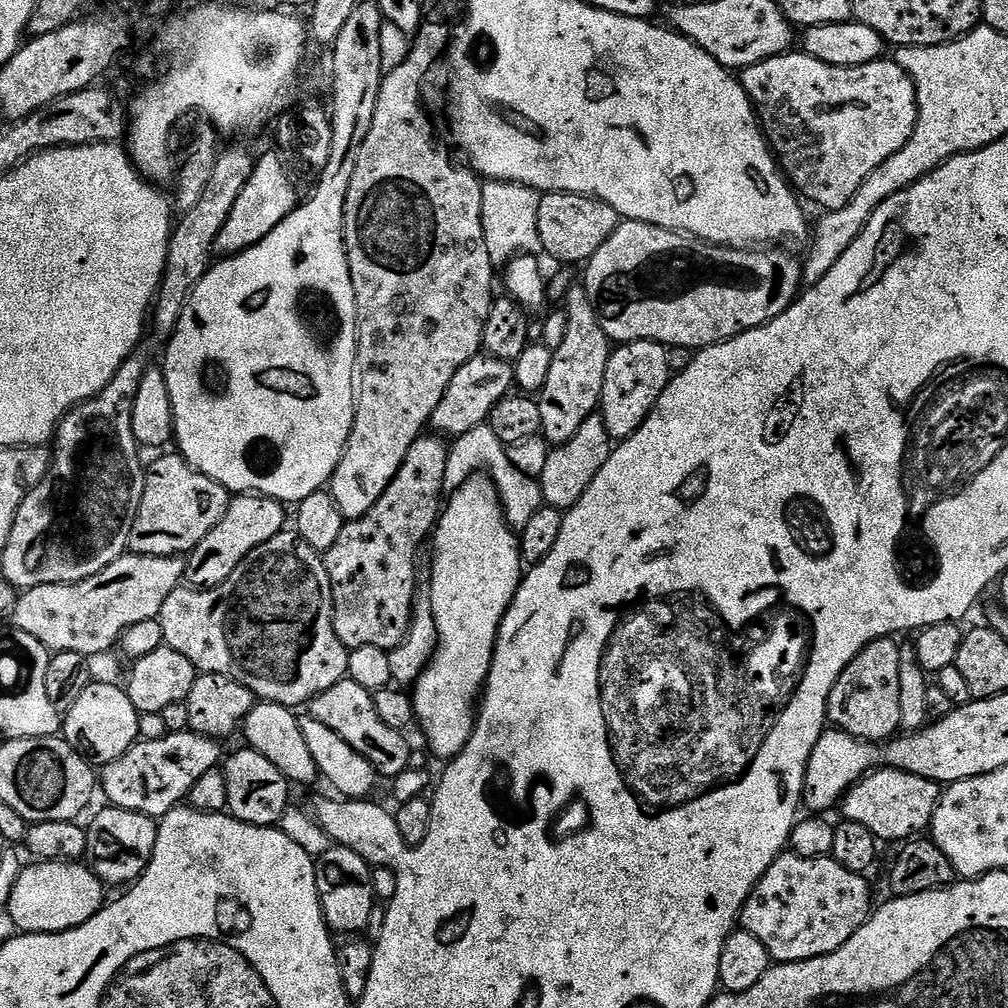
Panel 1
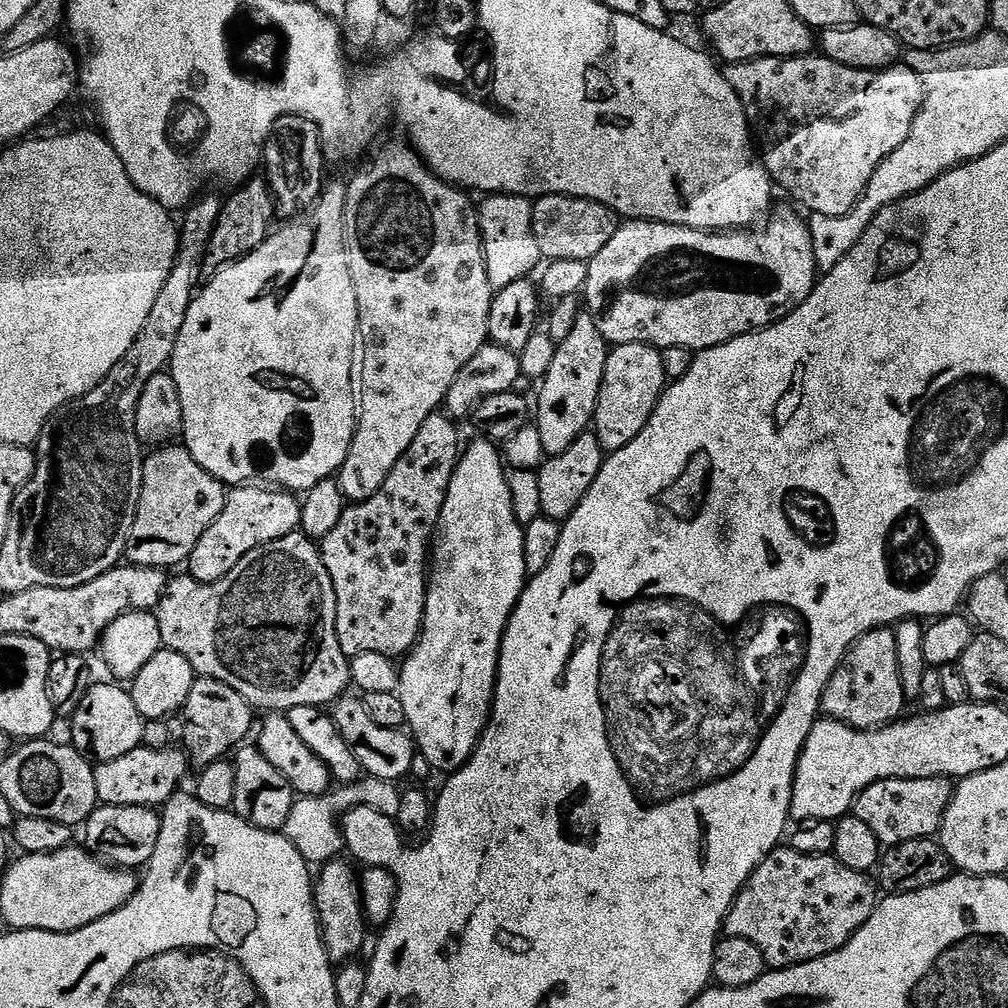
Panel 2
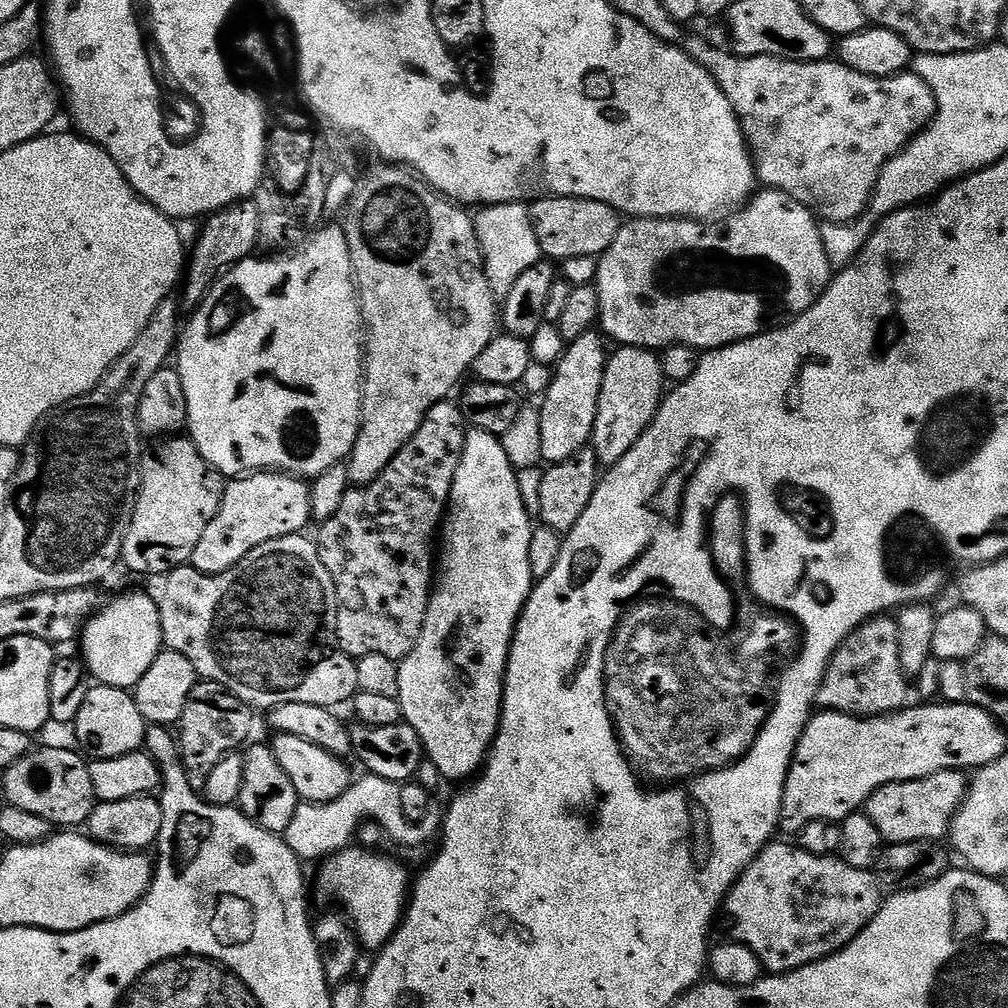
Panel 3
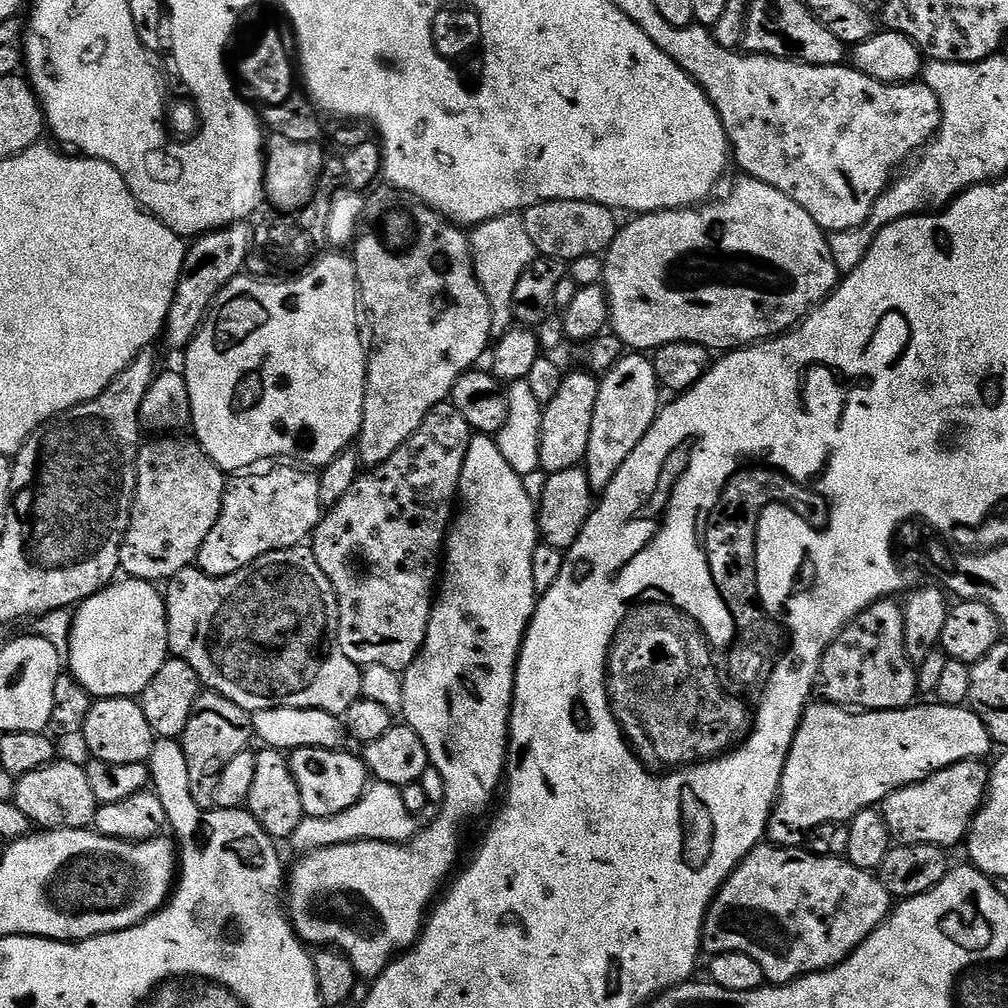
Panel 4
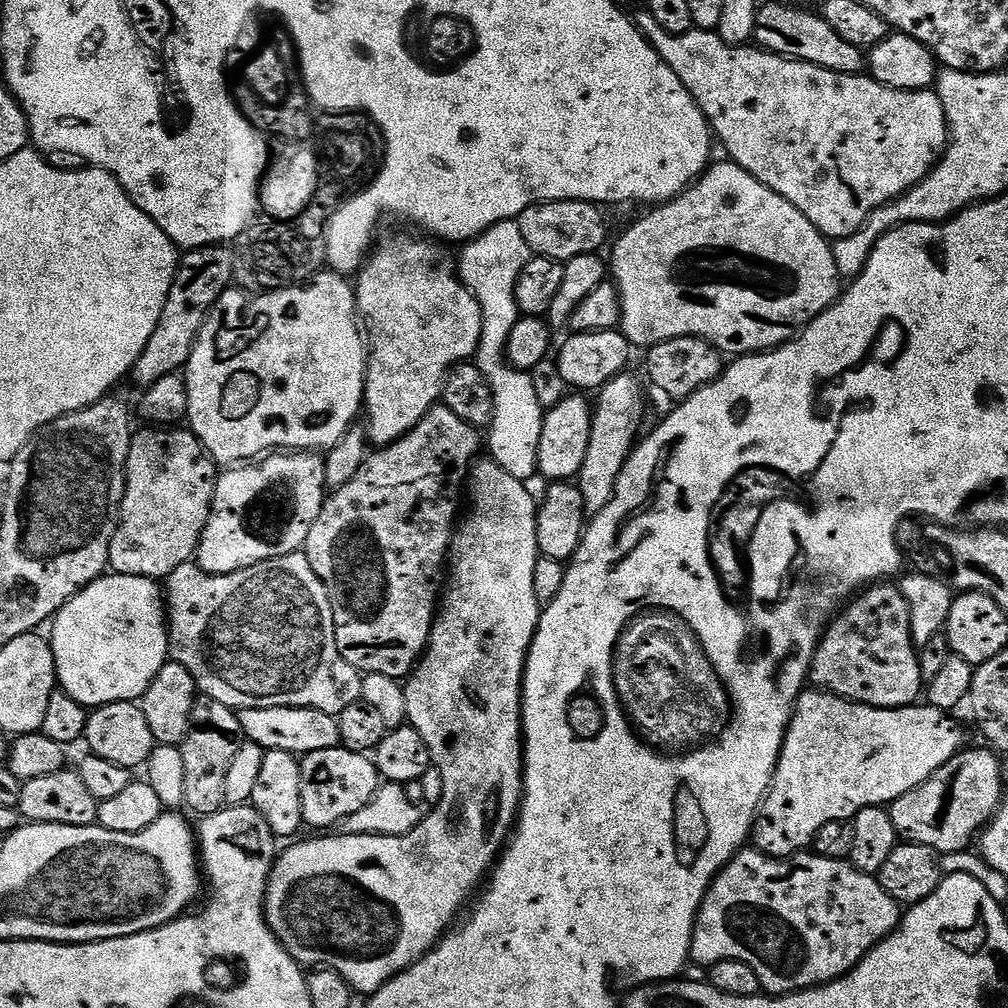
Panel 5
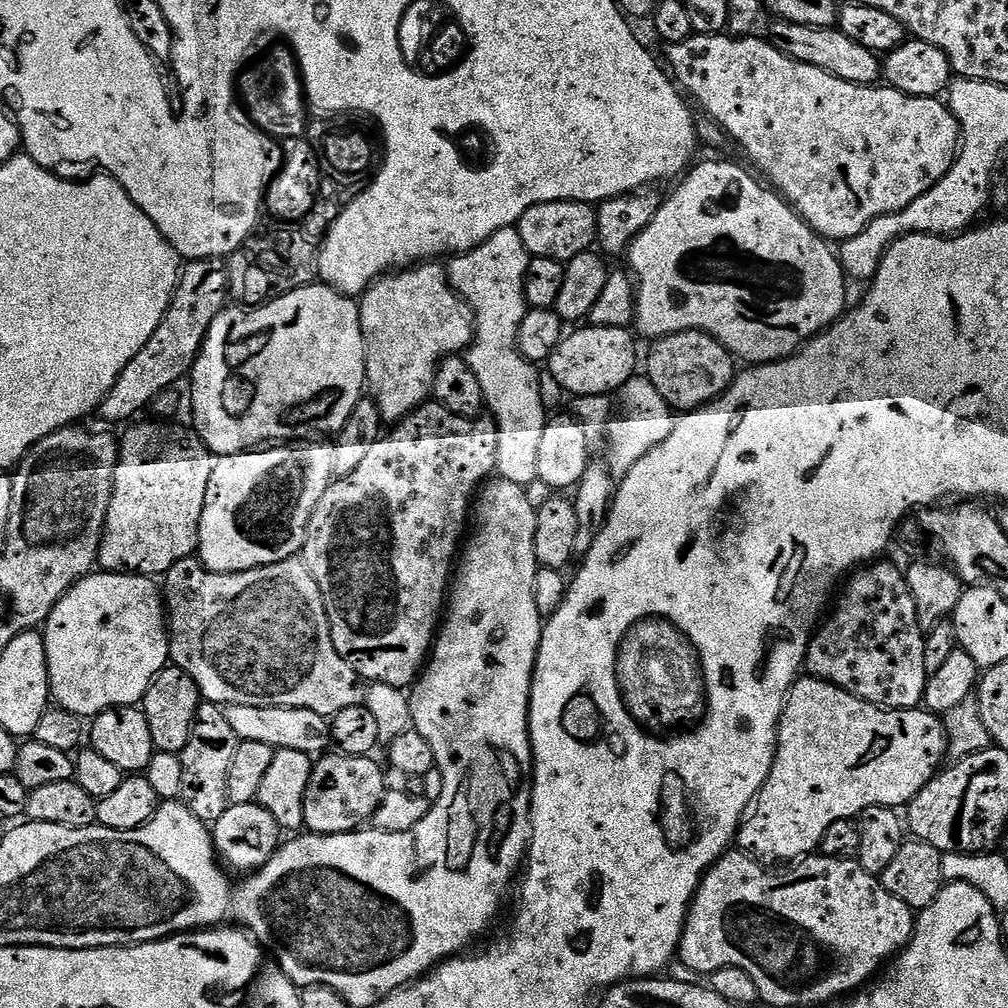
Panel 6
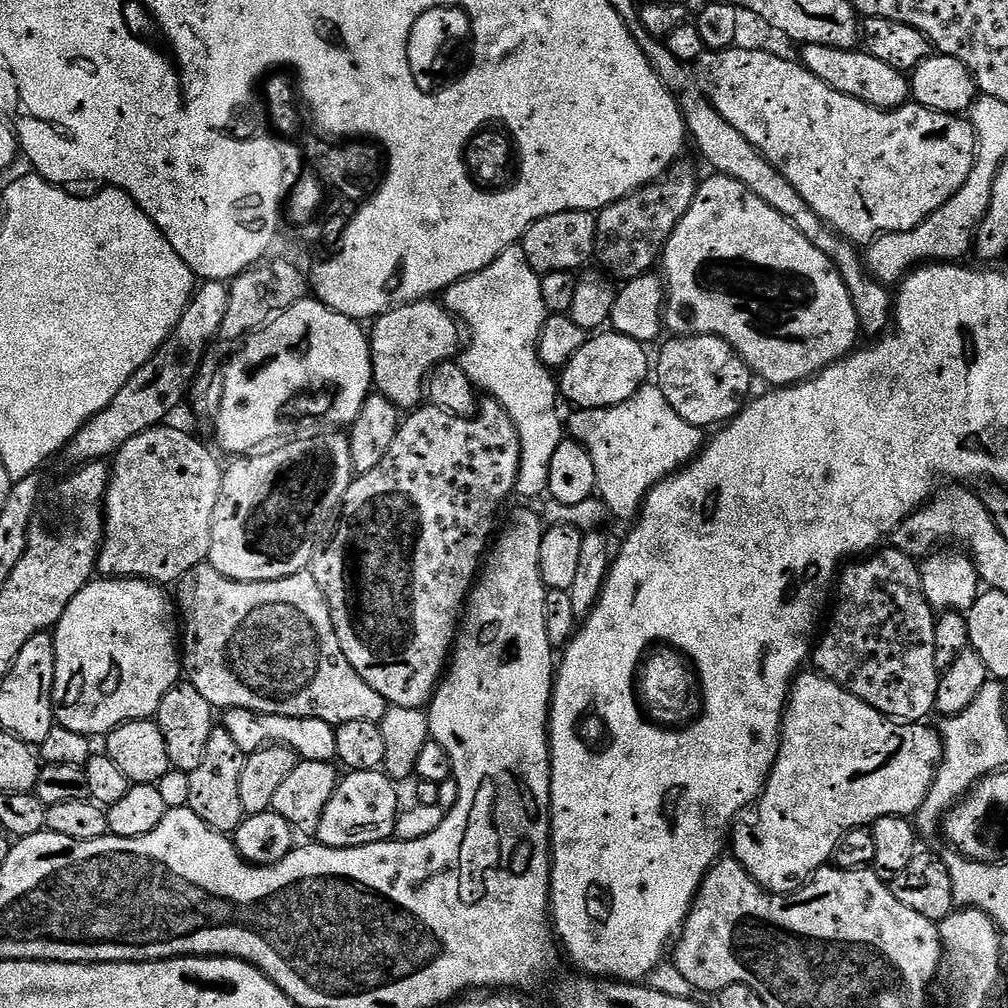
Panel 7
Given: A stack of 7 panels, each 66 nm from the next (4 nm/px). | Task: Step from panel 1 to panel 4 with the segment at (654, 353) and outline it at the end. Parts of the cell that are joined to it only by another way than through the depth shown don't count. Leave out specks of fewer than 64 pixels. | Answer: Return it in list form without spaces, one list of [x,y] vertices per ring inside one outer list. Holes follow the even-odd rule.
[[[621,355],[619,362],[599,377],[598,402],[594,402],[594,422],[590,422],[590,446],[582,465],[590,478],[593,493],[603,494],[608,489],[614,474],[622,470],[622,462],[634,454],[634,446],[646,438],[660,413],[662,385],[655,363],[644,356],[647,355]]]

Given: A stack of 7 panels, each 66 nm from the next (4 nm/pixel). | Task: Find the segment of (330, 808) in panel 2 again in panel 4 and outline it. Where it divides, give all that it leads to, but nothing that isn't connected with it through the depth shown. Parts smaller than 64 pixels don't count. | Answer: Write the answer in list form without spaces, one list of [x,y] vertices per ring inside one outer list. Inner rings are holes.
[[[375,781],[369,785],[359,802],[348,810],[342,811],[341,814],[331,815],[330,818],[305,816],[292,835],[290,844],[300,854],[325,849],[326,846],[351,844],[358,840],[405,844],[421,829],[421,821],[417,820],[419,820],[417,815],[408,810],[403,803],[400,788],[397,785]]]

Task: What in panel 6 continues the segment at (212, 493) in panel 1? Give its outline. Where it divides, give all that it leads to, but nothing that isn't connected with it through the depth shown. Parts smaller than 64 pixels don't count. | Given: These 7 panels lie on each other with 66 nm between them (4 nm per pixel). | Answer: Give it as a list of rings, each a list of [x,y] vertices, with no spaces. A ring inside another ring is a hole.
[[[172,422],[160,423],[164,424],[133,423],[133,428],[125,434],[124,440],[122,436],[119,441],[120,461],[116,464],[108,522],[104,525],[104,540],[100,543],[98,564],[103,571],[160,578],[197,551],[214,453],[202,443],[191,427],[175,428]]]

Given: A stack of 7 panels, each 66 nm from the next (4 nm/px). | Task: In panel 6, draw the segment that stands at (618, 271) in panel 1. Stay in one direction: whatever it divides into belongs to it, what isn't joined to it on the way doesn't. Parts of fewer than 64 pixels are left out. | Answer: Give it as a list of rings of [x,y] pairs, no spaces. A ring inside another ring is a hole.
[[[704,160],[700,165],[698,164],[679,181],[680,189],[669,200],[665,199],[661,203],[658,214],[652,219],[650,226],[641,230],[626,253],[626,260],[632,263],[633,273],[631,272],[631,275],[634,277],[636,290],[635,331],[637,333],[640,331],[644,336],[652,336],[651,338],[670,336],[673,332],[704,332],[708,336],[714,337],[724,349],[732,353],[737,361],[745,360],[743,363],[748,366],[775,364],[777,360],[785,360],[788,356],[797,355],[805,344],[820,335],[824,329],[836,323],[846,311],[844,299],[847,298],[848,292],[844,289],[846,277],[844,268],[840,264],[839,255],[834,251],[833,245],[819,232],[815,232],[779,192],[765,186],[751,171],[748,173],[746,169],[739,168],[738,165],[731,164],[728,160]],[[740,256],[765,256],[768,259],[757,266],[756,272],[758,275],[764,276],[764,284],[766,287],[772,288],[772,292],[760,284],[740,284],[739,278],[732,276],[730,269],[724,268],[724,264],[738,263]]]

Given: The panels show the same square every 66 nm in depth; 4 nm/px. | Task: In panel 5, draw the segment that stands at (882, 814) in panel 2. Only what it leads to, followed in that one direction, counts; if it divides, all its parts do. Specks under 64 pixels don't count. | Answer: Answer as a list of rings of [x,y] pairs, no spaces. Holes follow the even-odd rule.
[[[965,747],[950,762],[946,762],[926,782],[919,784],[914,790],[902,794],[902,798],[892,801],[888,808],[890,818],[894,822],[894,830],[901,841],[909,844],[930,846],[941,854],[960,854],[973,847],[974,841],[992,822],[996,811],[1000,809],[1000,801],[1005,799],[1004,768],[1000,765],[1001,757],[991,747]]]

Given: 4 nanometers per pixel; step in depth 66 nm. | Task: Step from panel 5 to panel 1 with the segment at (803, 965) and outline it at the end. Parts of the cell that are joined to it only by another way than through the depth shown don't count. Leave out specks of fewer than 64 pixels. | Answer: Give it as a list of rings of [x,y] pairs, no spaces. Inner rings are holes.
[[[785,851],[746,898],[738,917],[739,927],[754,934],[775,963],[793,964],[825,956],[850,942],[872,915],[874,903],[868,879],[867,875],[846,870],[831,856],[802,858]]]

